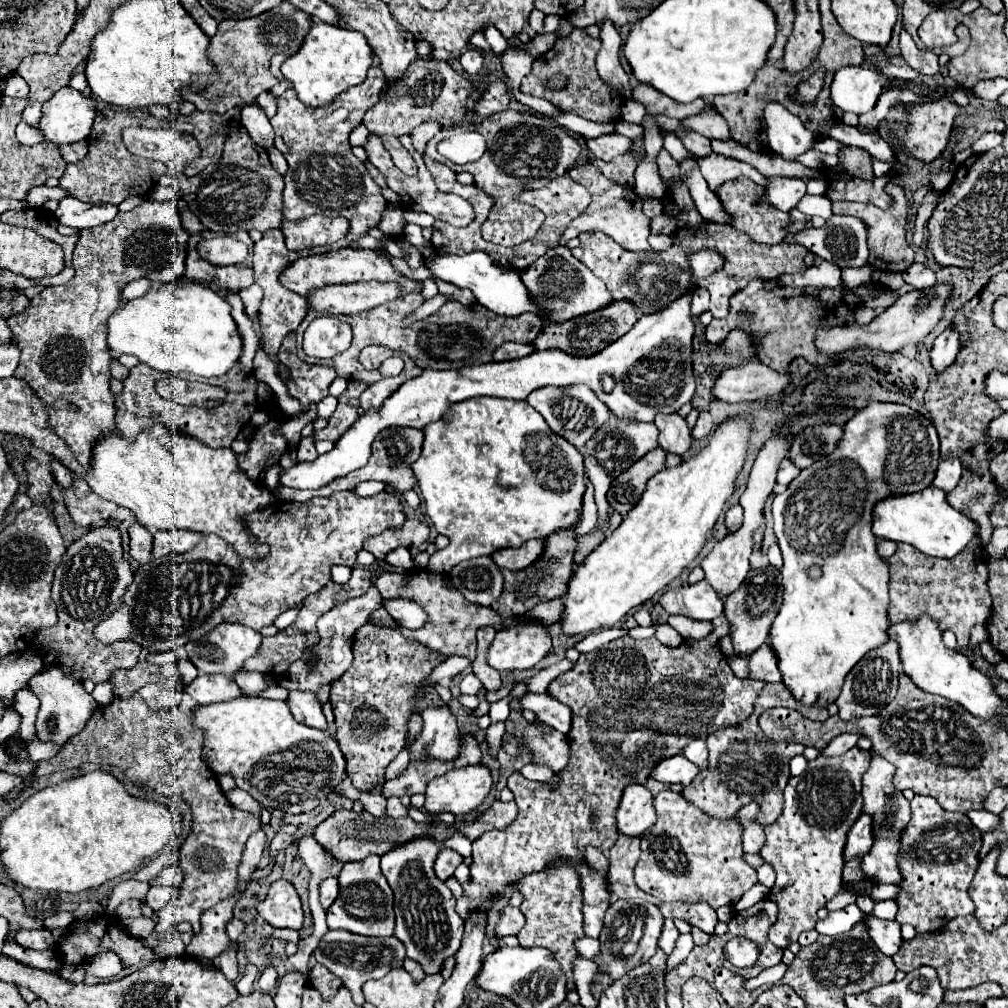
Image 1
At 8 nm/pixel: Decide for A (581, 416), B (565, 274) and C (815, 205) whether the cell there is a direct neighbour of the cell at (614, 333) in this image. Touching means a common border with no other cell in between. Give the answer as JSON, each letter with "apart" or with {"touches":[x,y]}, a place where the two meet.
{"A":"apart","B":{"touches":[579,315]},"C":"apart"}

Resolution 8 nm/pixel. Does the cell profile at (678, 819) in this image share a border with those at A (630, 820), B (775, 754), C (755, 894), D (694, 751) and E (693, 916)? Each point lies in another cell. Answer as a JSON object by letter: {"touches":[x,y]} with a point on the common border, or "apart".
{"A":{"touches":[655,815]},"B":{"touches":[703,810]},"C":{"touches":[745,892]},"D":"apart","E":{"touches":[688,901]}}

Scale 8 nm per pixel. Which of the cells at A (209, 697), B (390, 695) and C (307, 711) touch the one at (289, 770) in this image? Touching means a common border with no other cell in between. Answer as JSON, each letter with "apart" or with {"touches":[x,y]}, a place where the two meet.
{"A":{"touches":[219,701]},"B":{"touches":[342,754]},"C":{"touches":[301,721]}}

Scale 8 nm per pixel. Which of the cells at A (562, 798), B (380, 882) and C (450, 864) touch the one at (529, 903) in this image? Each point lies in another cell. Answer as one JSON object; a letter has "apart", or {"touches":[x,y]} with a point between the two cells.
{"A":{"touches":[582,896]},"B":"apart","C":"apart"}

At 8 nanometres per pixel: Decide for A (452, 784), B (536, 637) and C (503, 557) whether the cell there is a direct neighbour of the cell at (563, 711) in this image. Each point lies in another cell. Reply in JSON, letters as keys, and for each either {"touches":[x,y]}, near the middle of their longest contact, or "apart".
{"A":"apart","B":"apart","C":"apart"}

